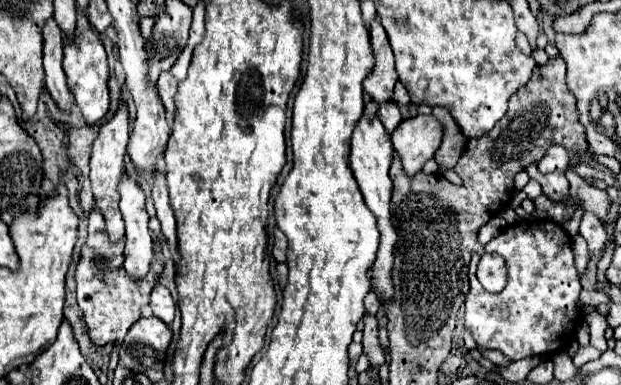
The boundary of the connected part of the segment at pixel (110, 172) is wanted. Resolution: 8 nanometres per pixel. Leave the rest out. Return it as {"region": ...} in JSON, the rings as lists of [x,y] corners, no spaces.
{"region":[[[120,101],[116,115],[100,125],[100,133],[94,139],[92,145],[92,157],[90,157],[90,181],[92,181],[92,191],[96,197],[96,205],[102,211],[104,219],[106,219],[106,231],[110,235],[110,241],[118,241],[124,237],[124,221],[122,221],[122,213],[118,209],[118,181],[120,175],[124,173],[124,155],[126,155],[126,145],[128,145],[128,133],[130,133],[130,125],[128,125],[128,105],[126,101]]]}

